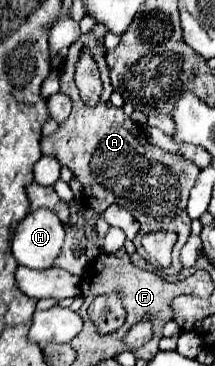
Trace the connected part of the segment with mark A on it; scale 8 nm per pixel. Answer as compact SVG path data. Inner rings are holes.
M93 32L81 34L79 40L71 44L65 64L61 68L61 92L73 96L73 112L63 124L59 124L57 132L41 140L41 150L45 156L55 156L61 166L67 166L75 174L75 178L81 180L85 188L83 200L97 214L101 214L105 208L109 208L115 202L115 204L125 206L137 218L137 222L141 224L141 230L139 230L139 238L135 238L135 246L137 246L137 252L149 260L147 252L139 246L139 240L143 234L151 230L173 230L179 234L179 238L189 238L191 218L187 216L185 206L187 206L189 190L195 184L195 178L199 174L199 168L193 162L185 160L183 156L167 154L159 148L149 146L143 128L139 128L137 124L131 124L129 116L123 110L107 106L113 86L109 80L105 54L107 54L107 48L103 40L97 40ZM83 46L91 48L101 70L103 92L99 104L93 108L81 102L79 90L73 80L75 64Z

